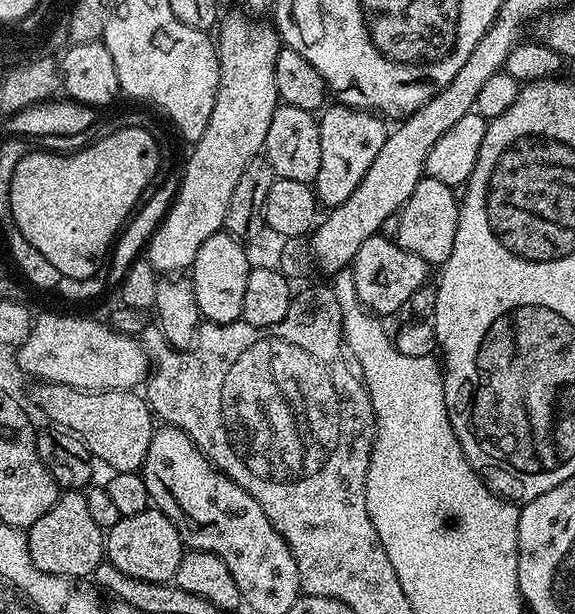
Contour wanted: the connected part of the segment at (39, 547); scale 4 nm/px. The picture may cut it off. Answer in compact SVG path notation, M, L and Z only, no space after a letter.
M67 490L58 493L55 504L27 527L29 555L43 572L60 578L74 580L88 579L95 568L105 558L105 534L95 524L91 511L87 509L87 500L80 490Z

